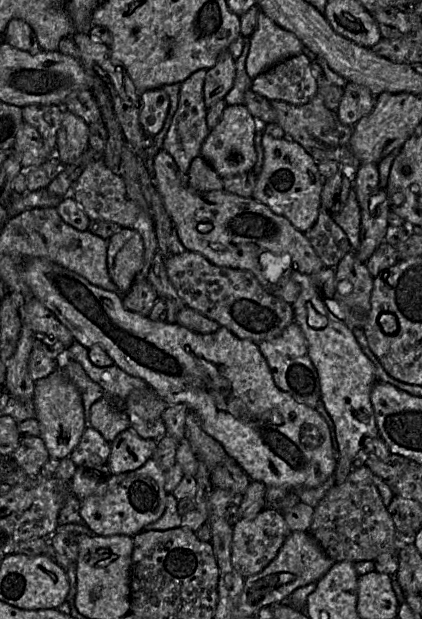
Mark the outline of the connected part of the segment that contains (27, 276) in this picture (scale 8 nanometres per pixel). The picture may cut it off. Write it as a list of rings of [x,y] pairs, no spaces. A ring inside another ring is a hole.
[[[32,257],[25,259],[21,264],[21,278],[30,287],[34,297],[55,314],[59,321],[68,328],[76,341],[88,349],[92,346],[101,347],[111,357],[114,364],[129,375],[144,380],[167,405],[181,403],[186,405],[188,410],[193,411],[199,417],[202,429],[223,446],[226,453],[239,464],[251,480],[260,481],[266,486],[279,486],[291,489],[315,488],[323,484],[334,474],[337,460],[327,422],[316,409],[296,401],[290,394],[280,390],[275,385],[268,363],[260,352],[258,343],[239,338],[223,326],[214,333],[201,334],[176,323],[170,324],[167,321],[153,321],[148,316],[127,310],[123,306],[122,295],[119,293],[97,287],[79,274],[45,258]]]

